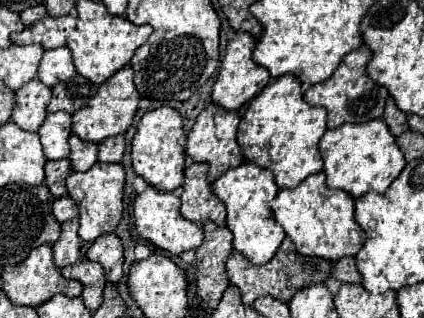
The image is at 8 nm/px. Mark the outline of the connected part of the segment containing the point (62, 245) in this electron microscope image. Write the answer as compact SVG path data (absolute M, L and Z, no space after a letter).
M78 218L68 220L62 224L62 236L58 242L54 242L54 264L58 268L64 268L68 264L74 264L76 260L80 260L80 248L82 248L82 240L78 236Z

